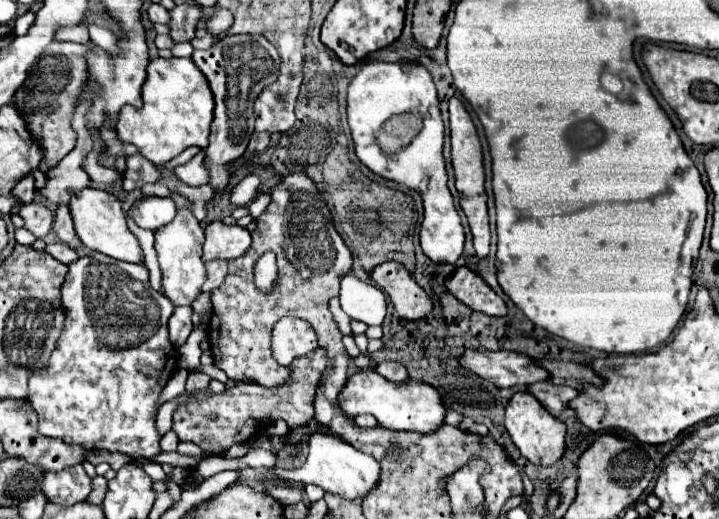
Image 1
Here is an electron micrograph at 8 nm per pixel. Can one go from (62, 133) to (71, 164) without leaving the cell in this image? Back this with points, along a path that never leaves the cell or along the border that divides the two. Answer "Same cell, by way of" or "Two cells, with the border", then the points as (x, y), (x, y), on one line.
Two cells, with the border (47, 174), (54, 167), (57, 167), (58, 163), (66, 155), (69, 155), (75, 147), (77, 135), (72, 129), (71, 122), (77, 102)

